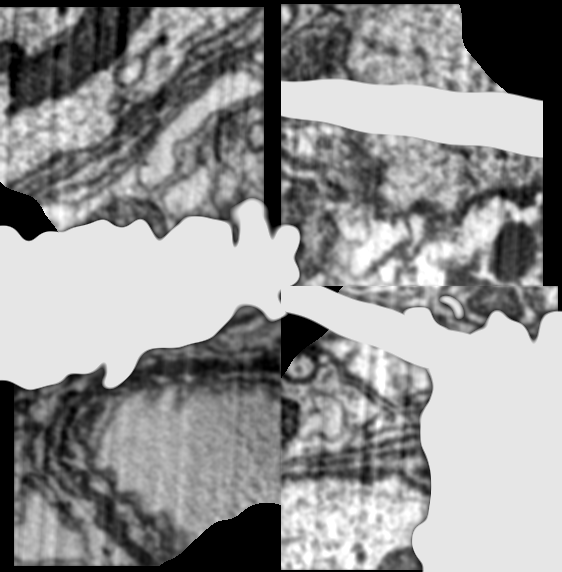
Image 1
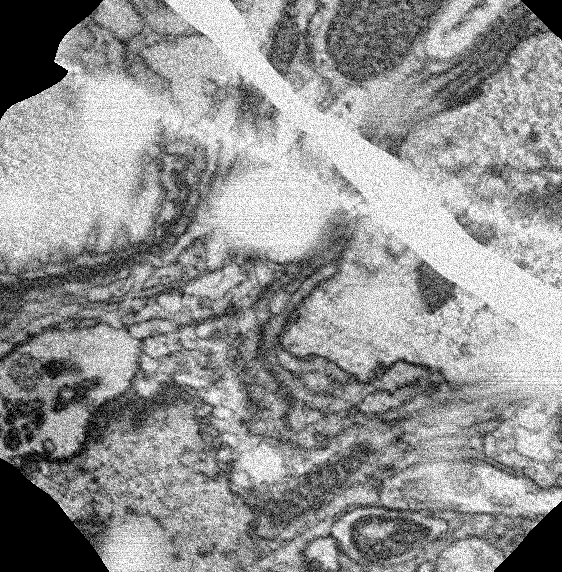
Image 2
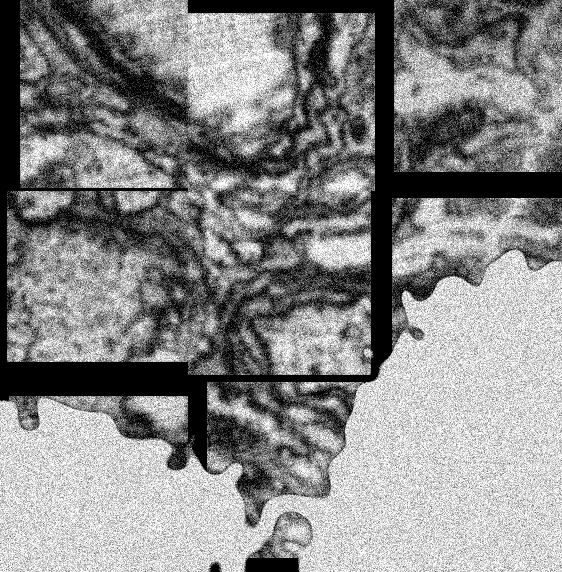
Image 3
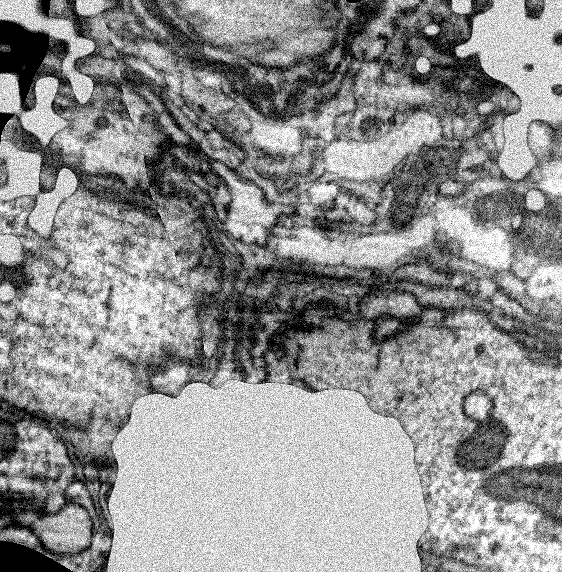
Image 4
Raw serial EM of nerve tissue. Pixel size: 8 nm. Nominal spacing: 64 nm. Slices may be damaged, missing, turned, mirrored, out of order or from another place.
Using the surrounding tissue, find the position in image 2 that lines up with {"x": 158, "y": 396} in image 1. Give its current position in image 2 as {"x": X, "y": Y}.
{"x": 110, "y": 244}

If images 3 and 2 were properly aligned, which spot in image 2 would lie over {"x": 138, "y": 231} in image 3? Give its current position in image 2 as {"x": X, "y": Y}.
{"x": 143, "y": 385}

